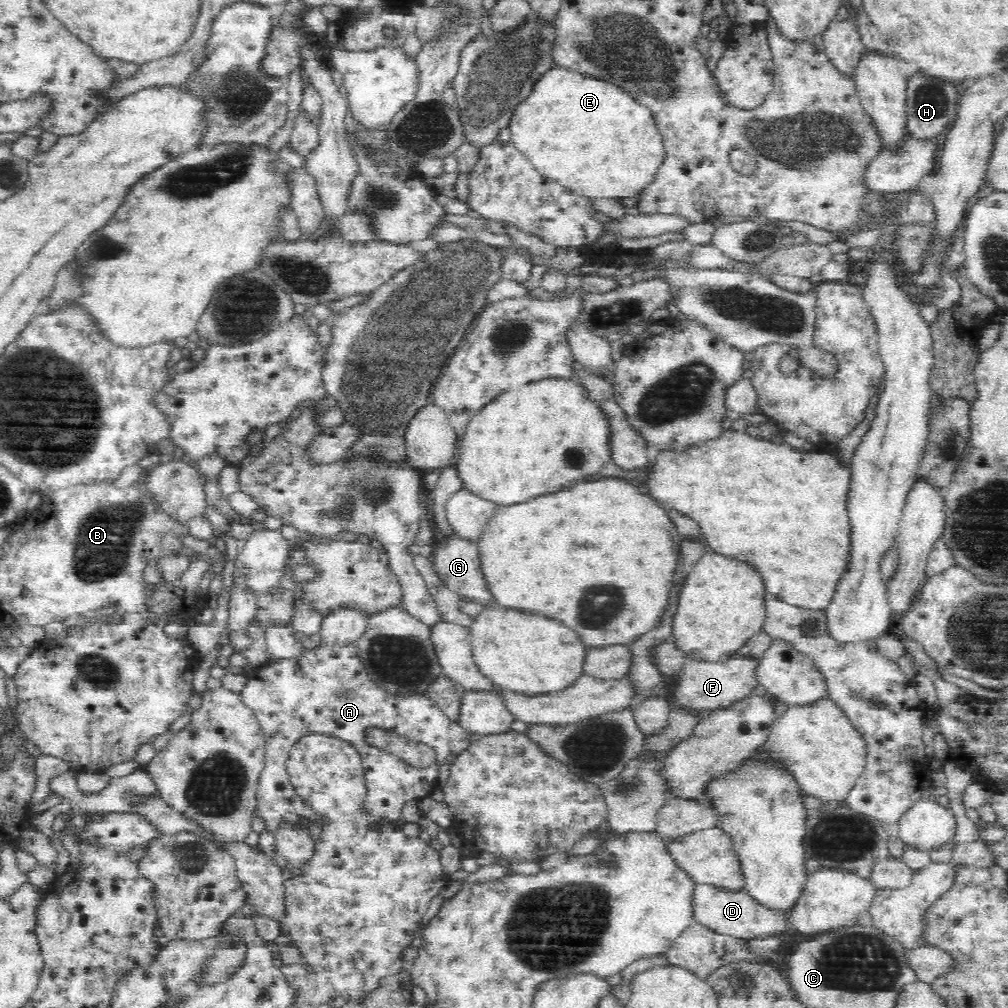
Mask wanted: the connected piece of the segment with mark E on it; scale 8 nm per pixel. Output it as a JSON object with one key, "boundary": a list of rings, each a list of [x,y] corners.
{"boundary":[[[552,66],[552,68],[548,69],[548,72],[544,72],[542,76],[538,77],[536,82],[533,82],[530,96],[527,96],[520,104],[514,107],[507,127],[511,134],[510,144],[512,144],[516,150],[519,150],[526,157],[526,160],[542,176],[561,184],[572,194],[577,194],[578,196],[592,200],[597,198],[624,199],[638,196],[639,192],[643,188],[646,188],[647,184],[650,184],[650,181],[655,179],[655,172],[665,155],[665,152],[663,152],[662,137],[657,131],[654,120],[650,118],[650,112],[648,112],[646,108],[642,108],[640,104],[636,104],[636,102],[634,102],[630,96],[626,96],[626,92],[622,92],[618,86],[606,84],[606,82],[596,80],[596,78],[592,78],[592,76],[582,76],[582,74],[578,74],[578,72],[570,72],[568,69],[564,70],[564,67]]]}

